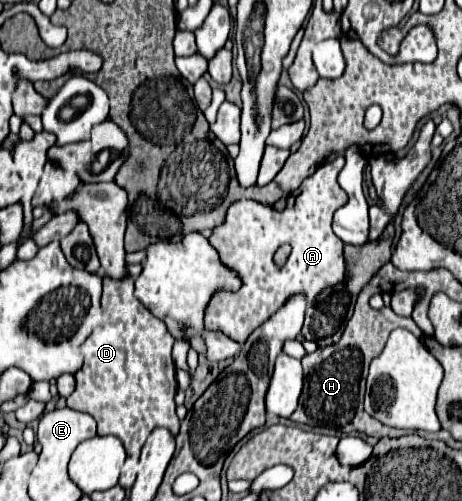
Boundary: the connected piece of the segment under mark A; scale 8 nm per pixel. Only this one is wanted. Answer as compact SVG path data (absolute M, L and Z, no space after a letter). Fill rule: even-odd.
M339 155L318 166L318 170L288 196L284 210L276 210L254 200L240 200L228 208L226 220L212 228L208 242L216 248L220 262L238 272L242 288L238 292L218 290L212 294L204 316L206 330L218 328L242 344L258 324L266 322L274 310L286 302L286 296L306 292L312 302L322 288L340 284L346 278L342 242L332 232L332 214L348 200L336 182L342 164L344 157ZM280 244L292 246L292 254L284 266L276 266L272 260Z

